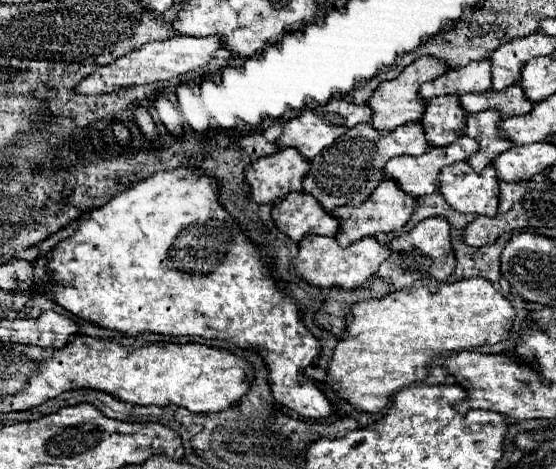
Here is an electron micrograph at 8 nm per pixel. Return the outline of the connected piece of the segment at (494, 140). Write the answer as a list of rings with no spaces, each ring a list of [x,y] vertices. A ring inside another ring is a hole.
[[[490,108],[484,112],[470,114],[470,120],[466,120],[466,136],[478,140],[482,144],[482,150],[478,150],[474,156],[470,156],[470,166],[476,172],[482,172],[496,156],[506,152],[512,142],[498,132],[498,124],[502,122],[502,112]]]

